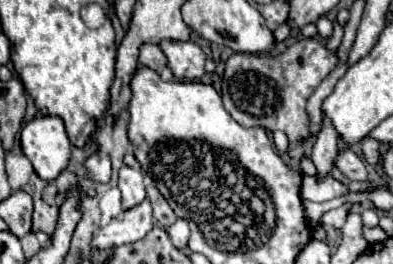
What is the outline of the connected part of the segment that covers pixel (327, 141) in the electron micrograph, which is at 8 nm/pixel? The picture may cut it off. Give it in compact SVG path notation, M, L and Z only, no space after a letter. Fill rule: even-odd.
M323 116L323 126L321 126L321 132L317 134L317 142L315 142L313 154L311 154L311 160L319 170L317 178L329 176L333 160L339 152L337 142L339 142L339 134L335 132L335 128L331 128L331 124L327 124L327 116Z

